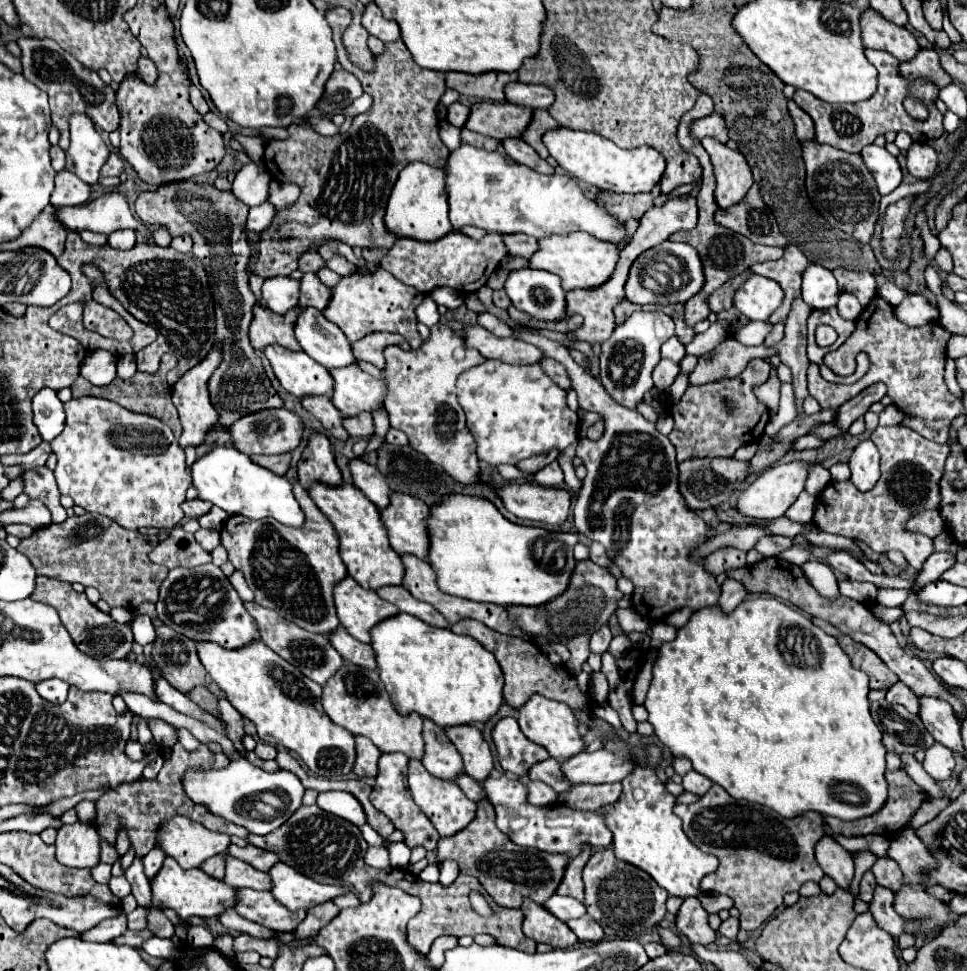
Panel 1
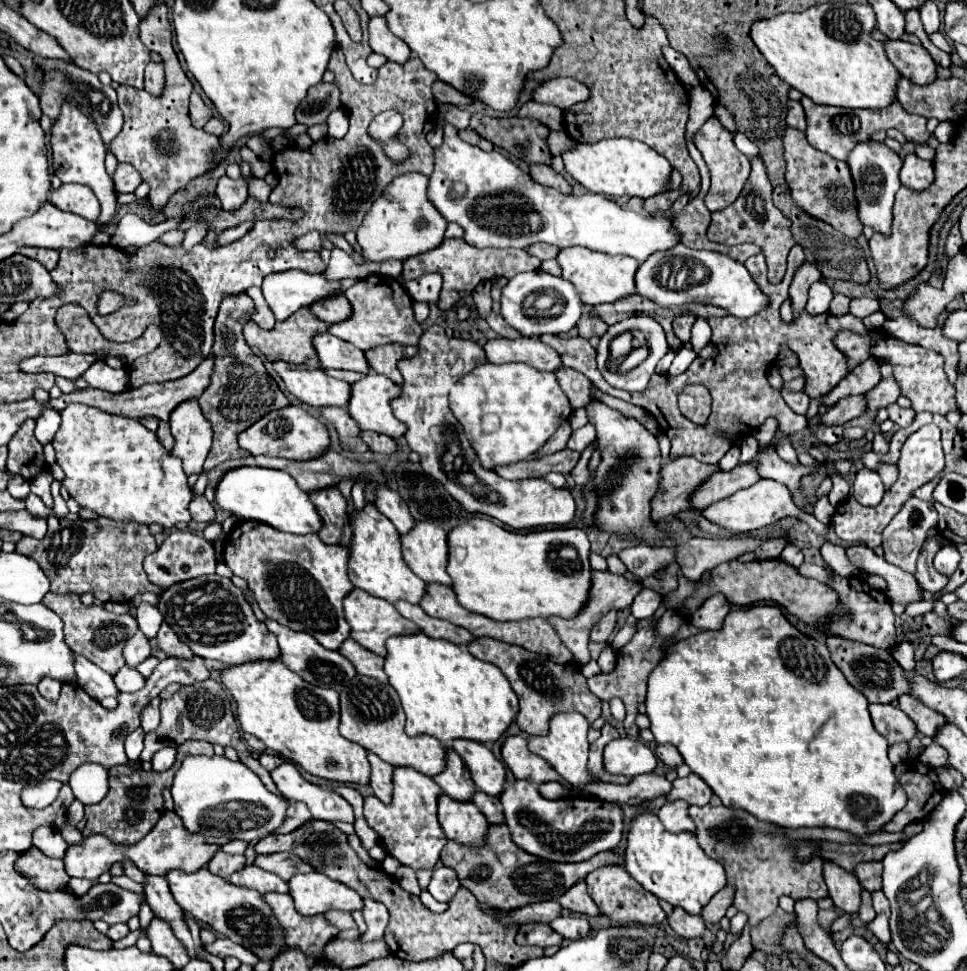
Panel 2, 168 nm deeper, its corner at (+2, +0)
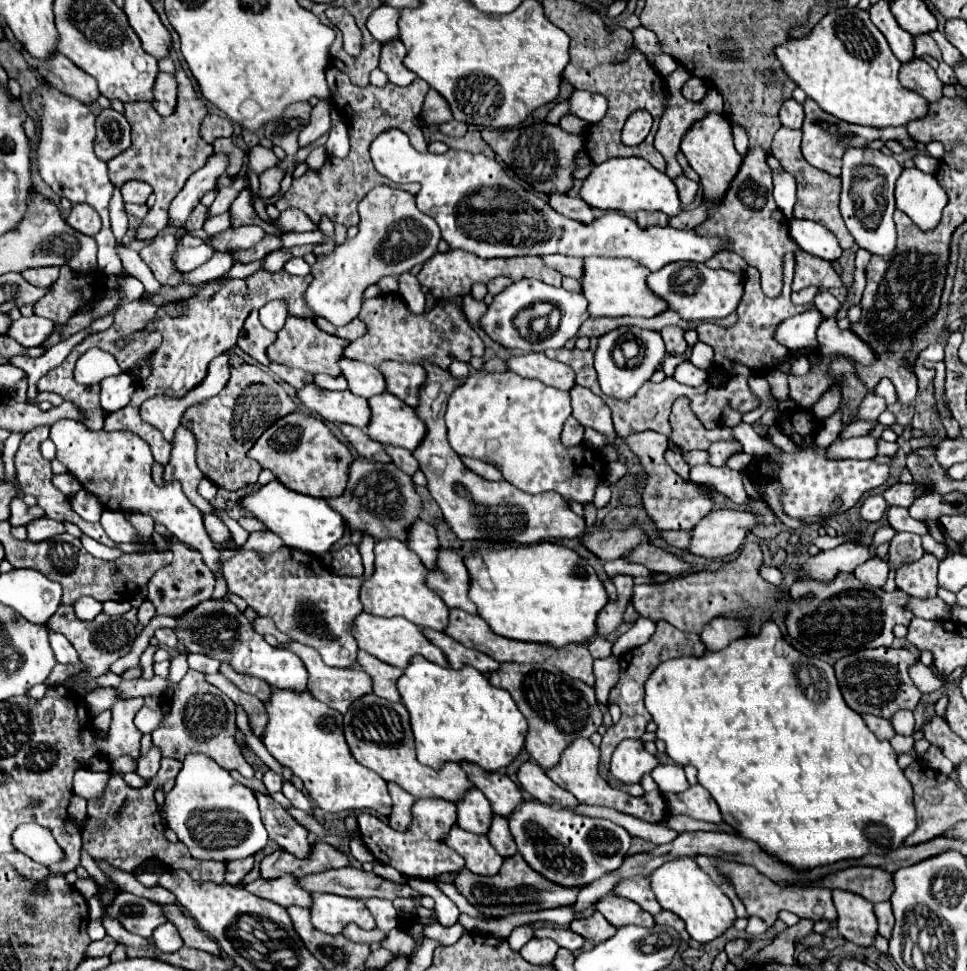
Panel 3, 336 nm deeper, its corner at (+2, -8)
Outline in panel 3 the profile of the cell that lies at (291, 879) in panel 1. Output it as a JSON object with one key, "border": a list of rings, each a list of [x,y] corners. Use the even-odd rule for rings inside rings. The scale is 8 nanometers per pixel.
{"border":[[[313,894],[311,922],[317,930],[327,934],[341,934],[347,924],[357,924],[363,930],[373,930],[375,920],[363,900],[345,898],[337,894]]]}

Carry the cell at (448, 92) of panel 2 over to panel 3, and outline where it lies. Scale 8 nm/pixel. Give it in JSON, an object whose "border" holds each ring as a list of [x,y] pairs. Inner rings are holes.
{"border":[[[429,90],[427,96],[425,96],[425,102],[423,102],[423,108],[421,108],[421,118],[427,122],[427,124],[443,124],[447,120],[453,120],[451,116],[451,110],[449,110],[449,104],[445,98],[439,96],[439,92],[435,90]]]}

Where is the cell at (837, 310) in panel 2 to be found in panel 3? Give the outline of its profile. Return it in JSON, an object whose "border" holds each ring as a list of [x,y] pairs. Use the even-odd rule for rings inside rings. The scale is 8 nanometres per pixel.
{"border":[[[817,292],[813,304],[821,310],[821,314],[823,314],[825,318],[833,318],[833,316],[839,312],[839,308],[841,308],[839,300],[837,300],[831,292]]]}

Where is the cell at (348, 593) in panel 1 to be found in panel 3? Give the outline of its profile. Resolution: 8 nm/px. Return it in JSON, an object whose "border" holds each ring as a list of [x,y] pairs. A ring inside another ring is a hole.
{"border":[[[361,612],[357,616],[357,620],[353,622],[353,636],[355,636],[361,650],[365,650],[367,654],[371,654],[391,666],[407,668],[409,660],[413,656],[423,656],[439,666],[449,666],[449,662],[445,660],[445,654],[435,644],[431,644],[417,626],[413,626],[409,620],[399,618],[399,616],[397,618],[379,618],[379,616],[371,616],[367,612]]]}

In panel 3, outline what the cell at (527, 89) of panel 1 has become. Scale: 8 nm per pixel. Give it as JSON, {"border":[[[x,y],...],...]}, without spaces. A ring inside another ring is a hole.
{"border":[[[575,90],[569,98],[571,102],[571,114],[595,124],[601,122],[603,116],[607,114],[607,100],[601,94],[591,94],[591,92],[583,92],[583,90]]]}

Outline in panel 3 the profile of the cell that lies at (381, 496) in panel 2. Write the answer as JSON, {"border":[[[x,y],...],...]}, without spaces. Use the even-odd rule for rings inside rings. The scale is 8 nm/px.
{"border":[[[417,520],[411,530],[409,530],[409,540],[405,542],[413,552],[419,554],[419,558],[423,560],[423,564],[429,570],[437,570],[437,552],[439,552],[439,538],[437,538],[437,530],[423,522]]]}

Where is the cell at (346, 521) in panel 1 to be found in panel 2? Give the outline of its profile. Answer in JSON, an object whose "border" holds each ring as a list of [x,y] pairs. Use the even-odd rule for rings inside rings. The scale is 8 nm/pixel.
{"border":[[[365,504],[363,510],[349,512],[349,528],[353,532],[353,540],[349,546],[349,580],[355,588],[369,592],[371,596],[383,598],[387,602],[407,600],[411,604],[419,604],[421,596],[425,594],[425,582],[405,566],[401,556],[399,532],[377,512],[373,504]]]}

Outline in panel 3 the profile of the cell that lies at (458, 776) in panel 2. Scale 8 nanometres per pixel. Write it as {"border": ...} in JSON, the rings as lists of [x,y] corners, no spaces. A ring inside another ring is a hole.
{"border":[[[473,788],[465,794],[461,802],[457,802],[457,824],[473,834],[487,834],[489,832],[489,820],[493,820],[493,810],[489,800]]]}

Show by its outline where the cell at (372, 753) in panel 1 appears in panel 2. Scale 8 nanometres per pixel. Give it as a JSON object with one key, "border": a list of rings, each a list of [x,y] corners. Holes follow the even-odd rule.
{"border":[[[367,750],[367,760],[371,764],[371,778],[369,778],[369,786],[373,788],[375,796],[385,800],[385,804],[391,802],[391,774],[393,774],[393,766],[385,760],[381,760],[377,754]]]}

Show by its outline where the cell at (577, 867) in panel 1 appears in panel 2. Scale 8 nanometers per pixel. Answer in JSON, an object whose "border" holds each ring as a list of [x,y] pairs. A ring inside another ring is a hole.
{"border":[[[579,880],[577,884],[573,884],[573,888],[569,888],[569,892],[565,892],[559,898],[559,904],[565,910],[581,912],[581,914],[587,914],[587,916],[597,916],[599,914],[599,908],[595,906],[595,902],[591,900],[591,896],[587,894],[587,888],[585,888],[583,880]]]}

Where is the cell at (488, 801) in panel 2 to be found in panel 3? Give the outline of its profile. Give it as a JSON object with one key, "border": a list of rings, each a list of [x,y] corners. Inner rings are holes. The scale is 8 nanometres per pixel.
{"border":[[[493,816],[491,830],[489,830],[487,838],[489,838],[489,842],[493,844],[493,848],[497,850],[497,854],[501,854],[503,858],[509,858],[509,856],[517,854],[517,846],[515,846],[515,842],[513,842],[511,832],[509,832],[507,818]]]}

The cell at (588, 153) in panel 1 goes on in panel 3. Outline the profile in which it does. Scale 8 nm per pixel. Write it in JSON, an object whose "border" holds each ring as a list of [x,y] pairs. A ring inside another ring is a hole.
{"border":[[[613,158],[599,164],[581,188],[581,198],[599,210],[617,210],[623,214],[635,214],[639,210],[659,210],[667,216],[677,216],[681,200],[675,192],[675,184],[667,174],[655,170],[643,158]]]}

